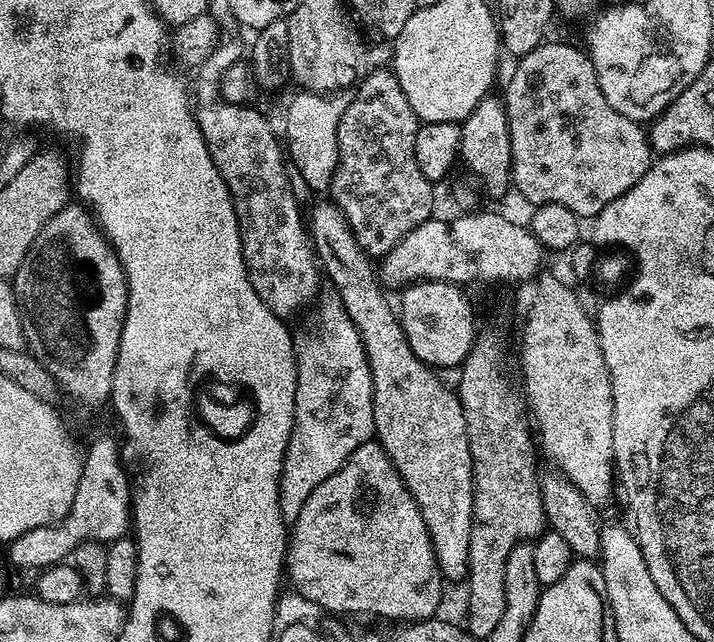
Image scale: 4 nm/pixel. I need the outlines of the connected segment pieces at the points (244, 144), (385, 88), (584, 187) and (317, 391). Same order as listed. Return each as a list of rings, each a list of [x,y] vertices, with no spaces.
[[[228,36],[225,40],[223,37],[217,43],[195,73],[194,111],[206,150],[210,150],[210,158],[218,174],[222,174],[222,182],[226,182],[236,211],[248,284],[275,316],[289,318],[298,315],[308,303],[311,305],[317,299],[321,291],[318,262],[303,226],[302,212],[300,216],[296,206],[298,198],[293,195],[288,182],[289,171],[284,170],[286,154],[277,129],[276,132],[272,129],[271,122],[258,109],[231,104],[220,93],[226,70],[241,63],[245,52],[245,45],[240,45],[236,36]]]
[[[385,68],[374,69],[355,85],[356,97],[353,95],[349,99],[342,122],[338,122],[338,166],[330,185],[331,199],[340,208],[358,246],[362,246],[362,250],[373,258],[383,258],[394,246],[398,246],[398,242],[402,242],[402,238],[406,238],[406,234],[434,216],[433,181],[427,180],[422,170],[418,170],[418,158],[414,158],[414,138],[421,121],[417,120],[410,102],[406,102],[406,94],[402,94],[395,71]]]
[[[545,42],[539,44],[534,50],[530,50],[530,54],[519,57],[515,64],[516,69],[513,70],[512,77],[508,80],[508,89],[502,92],[504,113],[512,135],[512,184],[515,191],[517,188],[529,200],[529,205],[557,204],[566,206],[566,210],[574,210],[574,214],[581,218],[594,218],[606,206],[610,206],[610,202],[614,202],[614,198],[626,194],[626,190],[630,190],[630,186],[638,183],[652,167],[654,153],[649,133],[645,129],[643,132],[640,129],[643,127],[637,121],[626,118],[626,114],[618,114],[618,110],[614,110],[614,106],[610,106],[610,102],[606,102],[606,94],[602,94],[602,86],[598,86],[598,74],[594,70],[594,62],[583,47],[575,48],[572,44]]]
[[[335,291],[326,292],[315,305],[316,313],[308,324],[308,332],[297,335],[294,340],[294,426],[280,475],[280,513],[288,526],[298,518],[302,506],[306,506],[306,498],[310,498],[313,490],[322,486],[330,474],[338,471],[348,461],[350,454],[358,450],[358,446],[373,439],[376,430],[372,371],[364,343]]]

